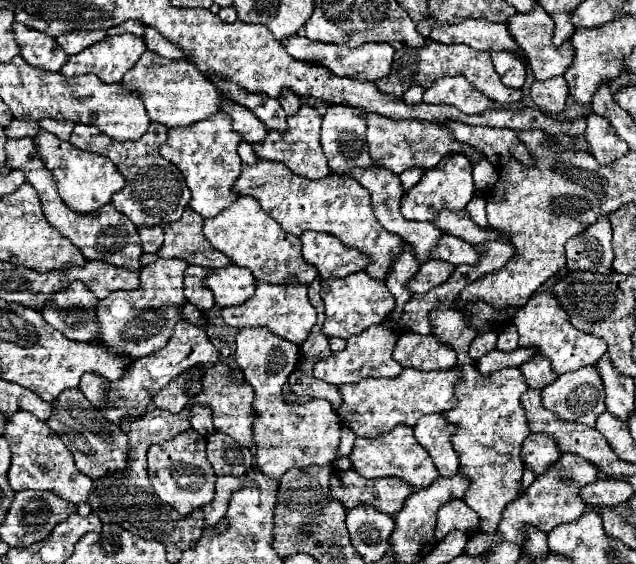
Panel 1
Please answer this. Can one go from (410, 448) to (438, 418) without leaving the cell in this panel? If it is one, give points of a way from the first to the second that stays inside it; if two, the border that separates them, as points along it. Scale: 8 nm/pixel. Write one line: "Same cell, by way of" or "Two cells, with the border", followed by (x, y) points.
Two cells, with the border (414, 428), (416, 441), (430, 454), (434, 465), (436, 465), (439, 471), (439, 476)

